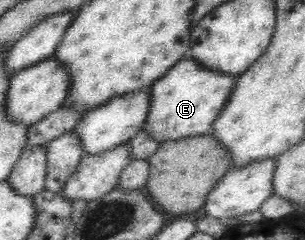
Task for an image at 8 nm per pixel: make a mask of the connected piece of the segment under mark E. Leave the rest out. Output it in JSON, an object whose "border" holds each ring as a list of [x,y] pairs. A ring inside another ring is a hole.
{"border":[[[192,57],[180,58],[147,90],[150,103],[140,131],[144,130],[158,143],[208,134],[214,117],[218,117],[222,105],[228,101],[236,79],[237,76],[206,70],[197,65]]]}

